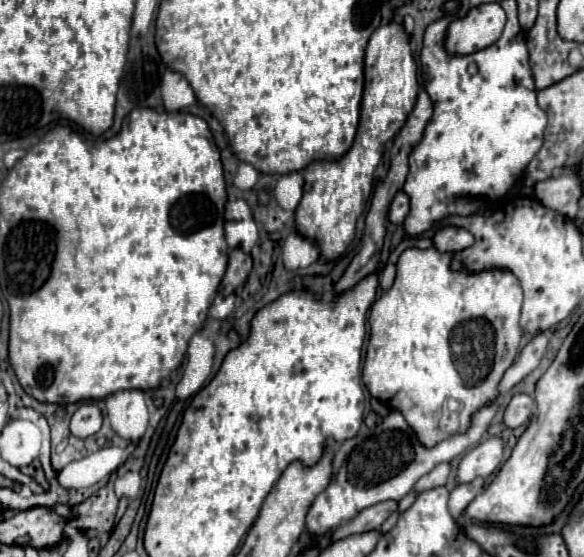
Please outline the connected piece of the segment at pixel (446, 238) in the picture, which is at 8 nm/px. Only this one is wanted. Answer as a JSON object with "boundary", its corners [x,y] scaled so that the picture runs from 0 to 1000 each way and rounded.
{"boundary":[[[755,408],[741,422],[741,443],[755,454],[783,454],[810,440],[810,422],[789,408]]]}

